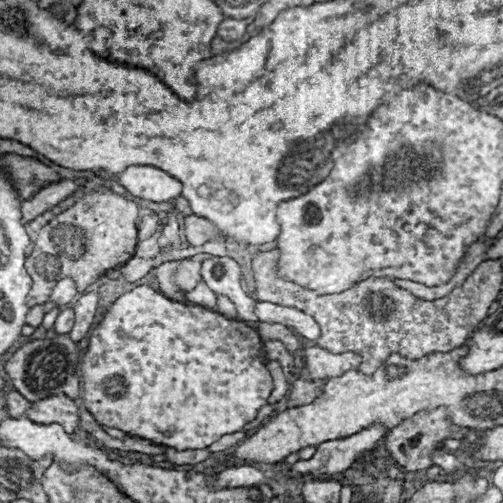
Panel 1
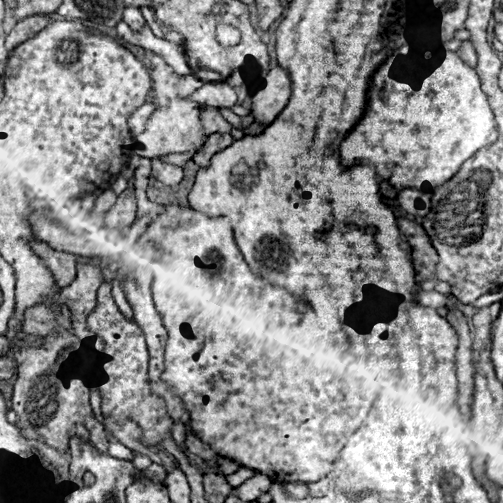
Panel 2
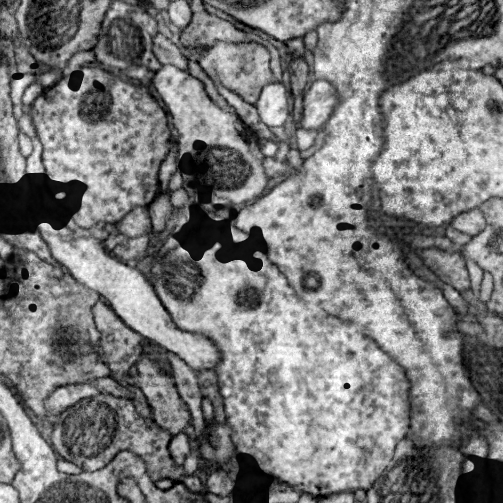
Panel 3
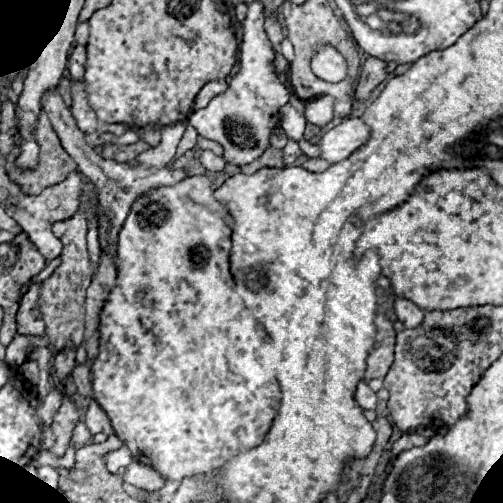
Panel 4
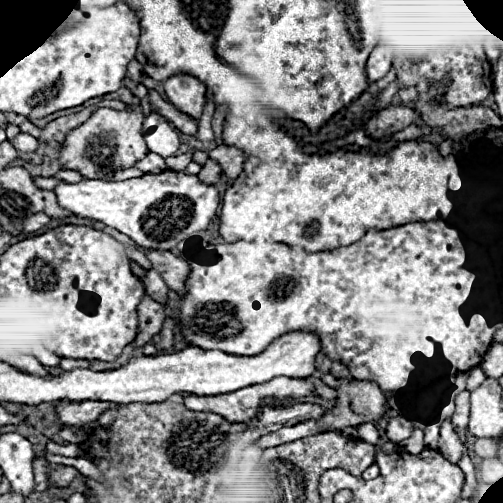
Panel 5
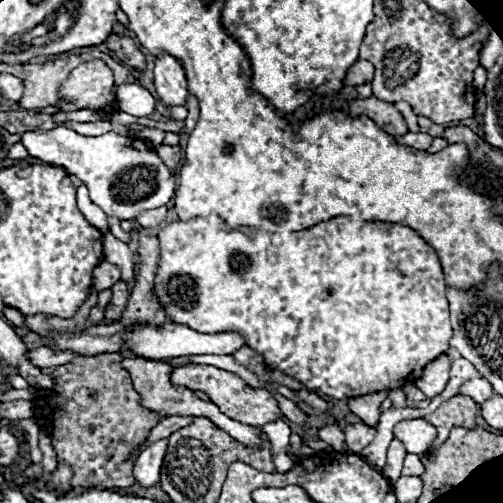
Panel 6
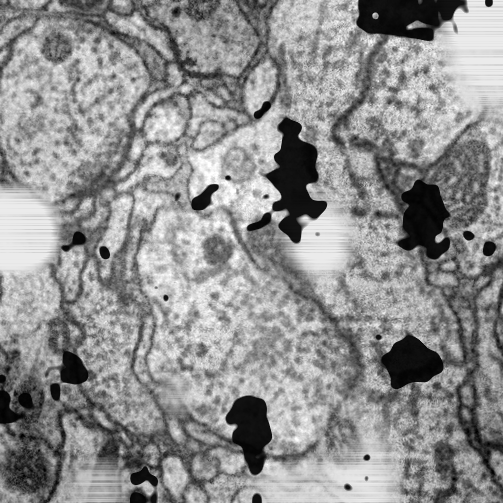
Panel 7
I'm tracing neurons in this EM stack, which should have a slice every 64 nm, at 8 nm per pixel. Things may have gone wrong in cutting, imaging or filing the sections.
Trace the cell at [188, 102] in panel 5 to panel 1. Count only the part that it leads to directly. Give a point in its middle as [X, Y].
[152, 183]

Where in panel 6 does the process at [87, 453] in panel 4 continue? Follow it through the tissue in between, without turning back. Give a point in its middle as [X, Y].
[460, 409]

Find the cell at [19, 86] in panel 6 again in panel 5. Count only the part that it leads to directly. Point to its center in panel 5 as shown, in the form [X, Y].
[27, 144]

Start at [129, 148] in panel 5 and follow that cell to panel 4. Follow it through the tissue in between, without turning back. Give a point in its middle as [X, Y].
[328, 63]

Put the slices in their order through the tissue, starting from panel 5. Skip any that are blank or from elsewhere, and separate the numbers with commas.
5, 3, 6, 4, 2, 7, 1

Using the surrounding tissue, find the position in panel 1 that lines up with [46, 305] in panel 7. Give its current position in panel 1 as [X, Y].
[370, 385]

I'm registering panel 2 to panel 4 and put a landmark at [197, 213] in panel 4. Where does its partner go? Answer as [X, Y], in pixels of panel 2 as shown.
[188, 227]

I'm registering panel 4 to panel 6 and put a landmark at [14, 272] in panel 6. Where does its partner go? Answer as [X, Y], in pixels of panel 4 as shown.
[123, 42]

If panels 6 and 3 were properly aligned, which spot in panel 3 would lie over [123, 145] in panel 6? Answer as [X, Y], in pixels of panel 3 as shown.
[233, 133]

